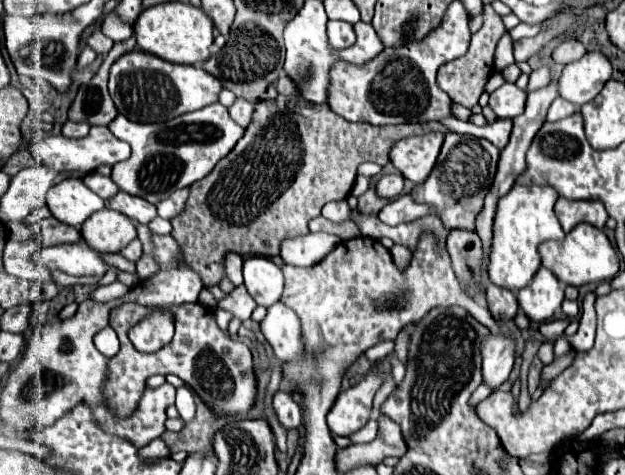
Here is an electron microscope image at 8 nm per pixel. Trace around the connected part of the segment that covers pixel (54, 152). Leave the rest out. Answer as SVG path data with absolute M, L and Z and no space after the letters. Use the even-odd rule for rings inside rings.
M91 127L89 135L83 139L69 139L63 135L43 137L31 145L31 151L41 161L41 165L45 165L51 171L57 171L57 173L81 171L85 175L95 171L99 165L115 165L119 161L129 159L129 155L131 155L131 147L127 143L123 143L121 139L117 139L107 127Z

